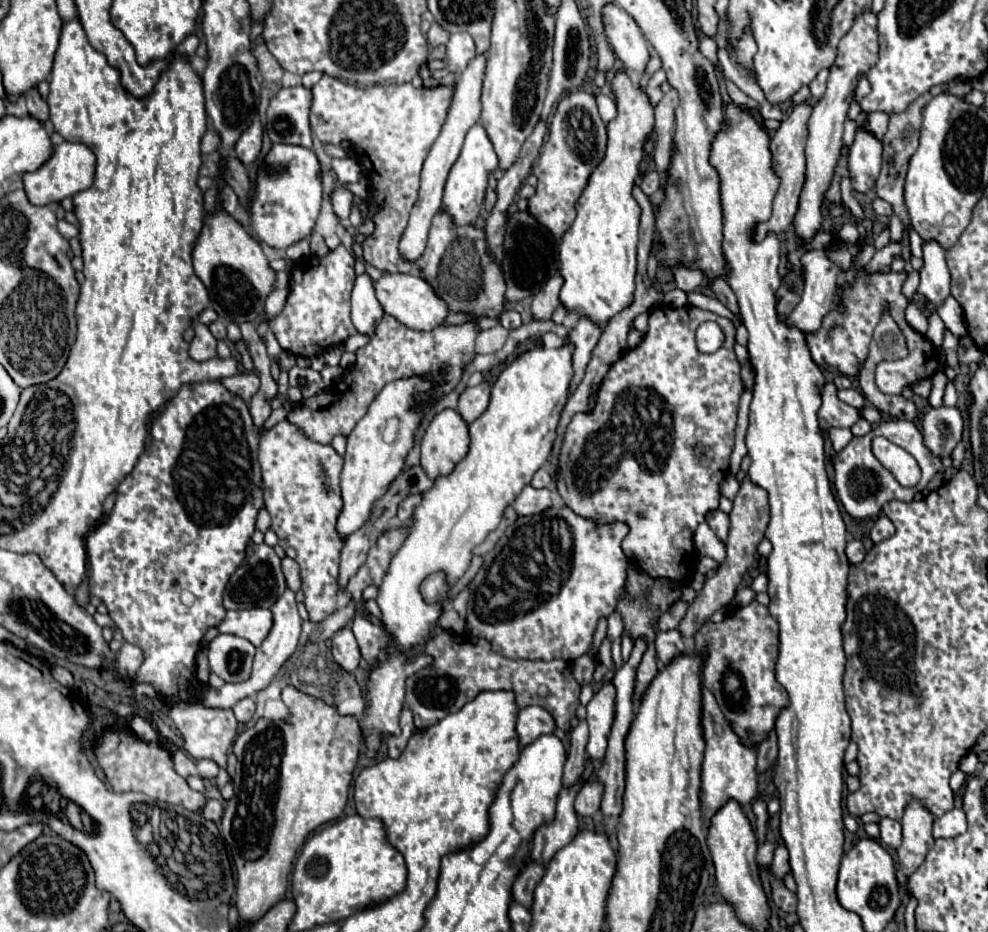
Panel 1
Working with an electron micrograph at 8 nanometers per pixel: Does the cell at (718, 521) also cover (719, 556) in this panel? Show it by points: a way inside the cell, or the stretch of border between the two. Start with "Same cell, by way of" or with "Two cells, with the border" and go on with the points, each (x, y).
Two cells, with the border (706, 522), (720, 539), (720, 542), (725, 544)

